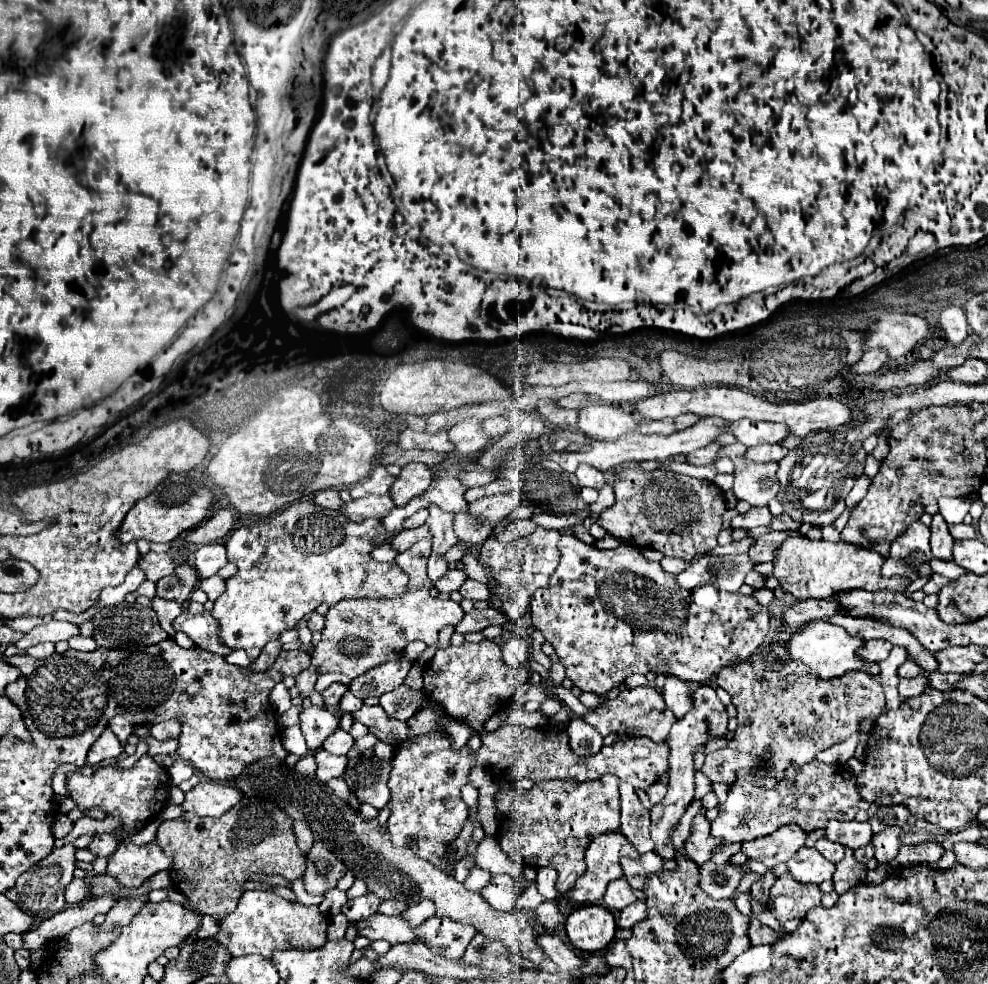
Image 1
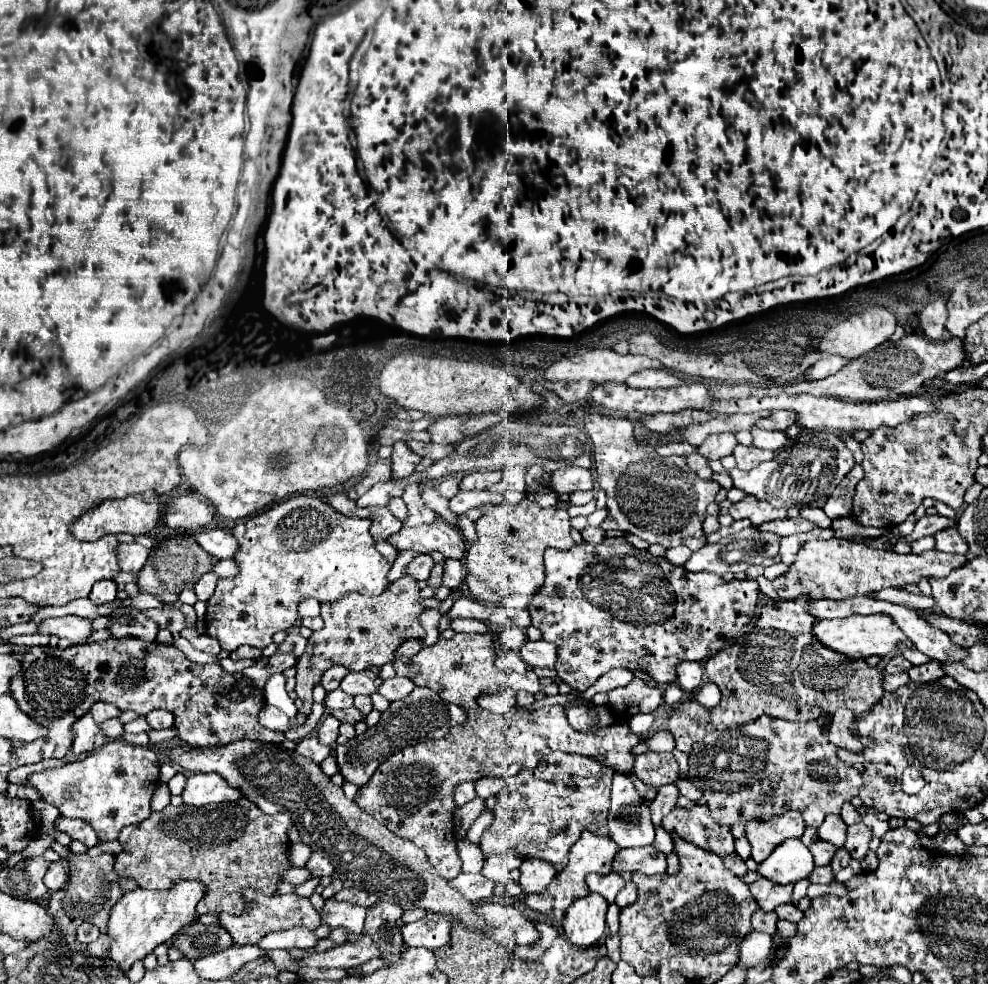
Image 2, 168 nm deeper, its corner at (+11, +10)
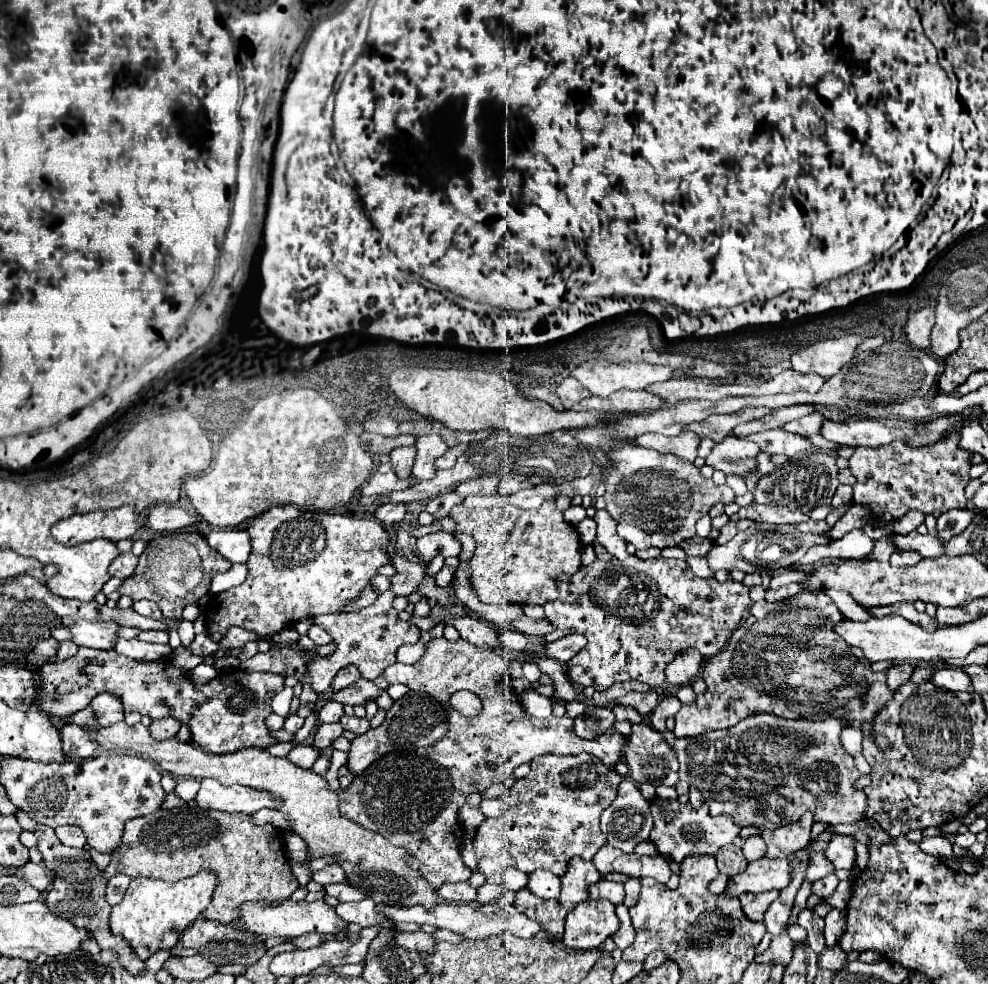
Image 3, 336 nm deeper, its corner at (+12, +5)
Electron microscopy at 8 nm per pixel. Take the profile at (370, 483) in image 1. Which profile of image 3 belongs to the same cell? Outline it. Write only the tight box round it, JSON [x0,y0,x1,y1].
[361,463,415,495]

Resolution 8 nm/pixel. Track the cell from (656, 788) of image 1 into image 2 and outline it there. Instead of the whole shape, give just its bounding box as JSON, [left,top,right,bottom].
[634,752,680,788]

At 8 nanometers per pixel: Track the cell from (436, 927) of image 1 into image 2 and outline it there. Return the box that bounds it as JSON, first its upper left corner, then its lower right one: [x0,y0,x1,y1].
[402,912,452,950]

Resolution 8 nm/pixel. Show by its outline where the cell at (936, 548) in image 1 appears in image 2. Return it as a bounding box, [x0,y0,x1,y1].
[910,536,934,554]

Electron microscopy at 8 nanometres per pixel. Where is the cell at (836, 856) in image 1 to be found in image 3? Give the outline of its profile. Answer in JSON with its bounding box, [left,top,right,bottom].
[807,851,833,881]

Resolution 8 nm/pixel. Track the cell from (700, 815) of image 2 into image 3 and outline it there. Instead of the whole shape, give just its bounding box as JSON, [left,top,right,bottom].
[651,799,739,863]

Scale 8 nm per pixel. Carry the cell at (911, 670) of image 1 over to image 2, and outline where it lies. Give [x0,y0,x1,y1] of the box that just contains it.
[884,654,912,674]

